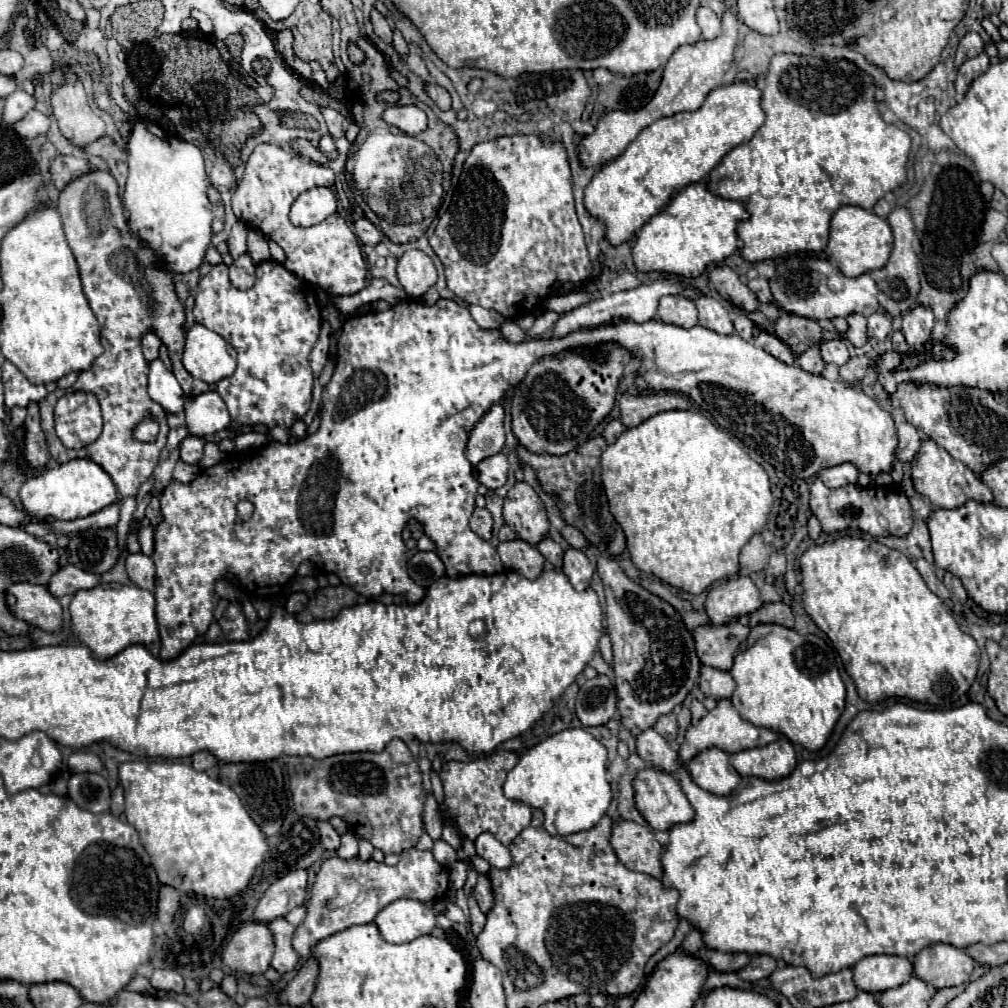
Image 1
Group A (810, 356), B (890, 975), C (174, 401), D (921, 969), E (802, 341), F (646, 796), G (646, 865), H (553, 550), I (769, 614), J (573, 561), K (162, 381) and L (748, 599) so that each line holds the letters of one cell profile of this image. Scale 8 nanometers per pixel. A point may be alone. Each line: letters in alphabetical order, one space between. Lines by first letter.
A
B
C K
D
E
F
G
H
I
J
L

